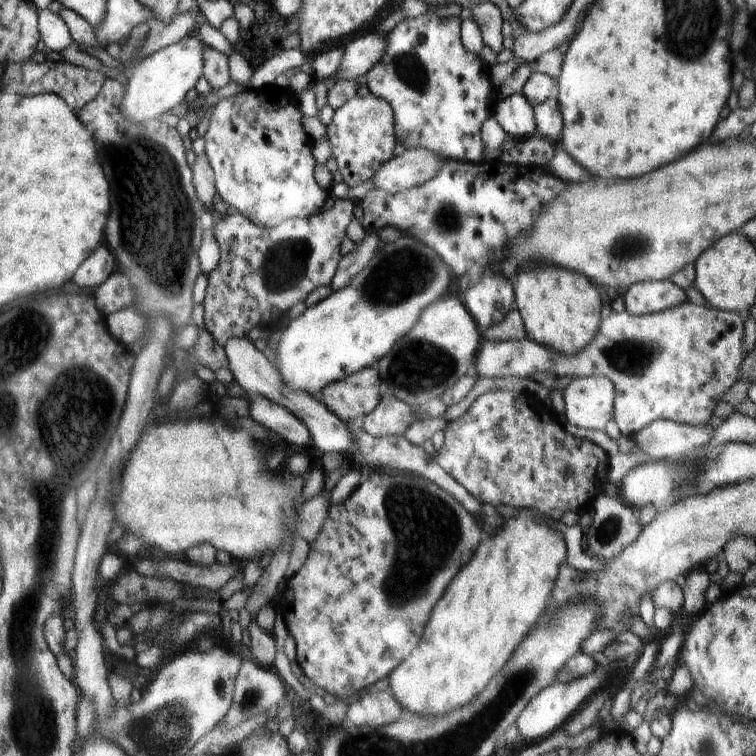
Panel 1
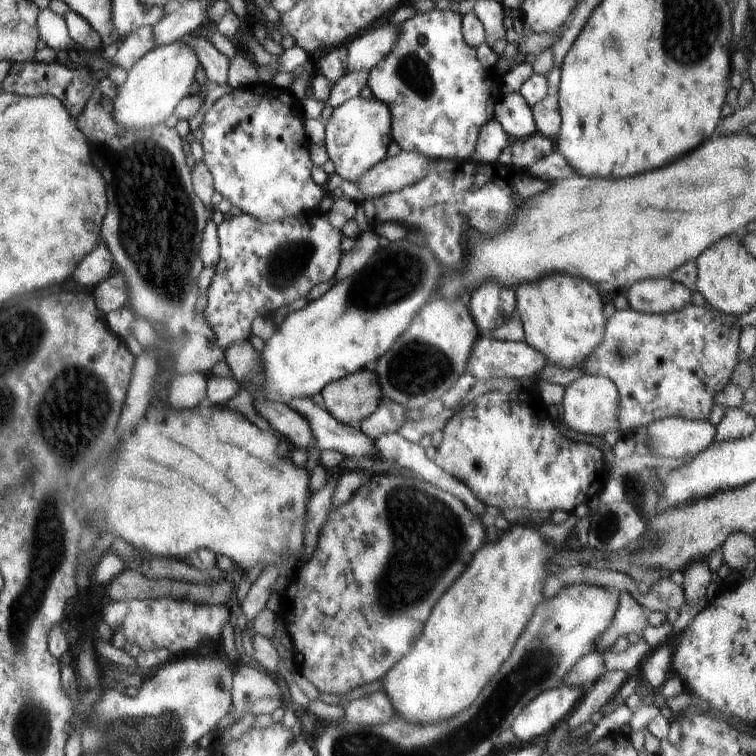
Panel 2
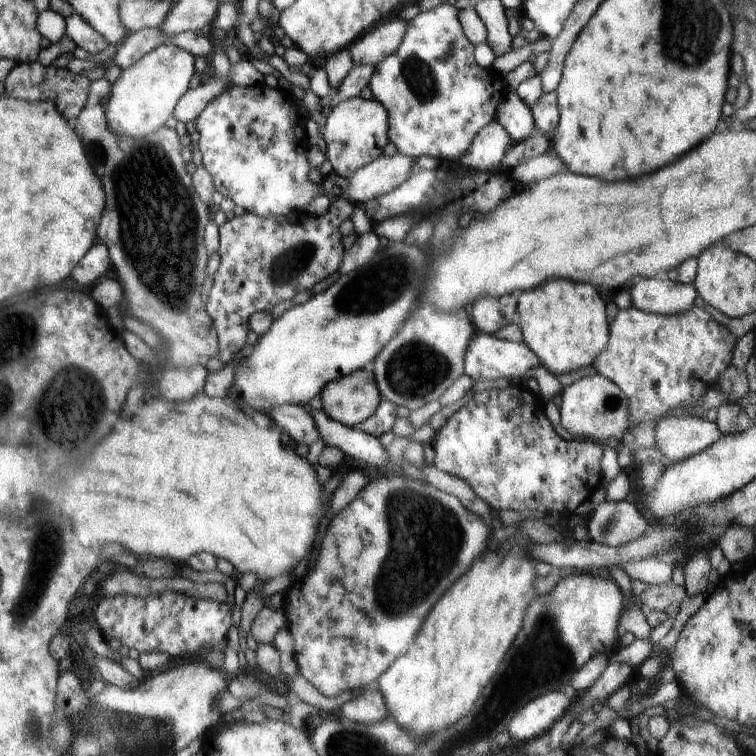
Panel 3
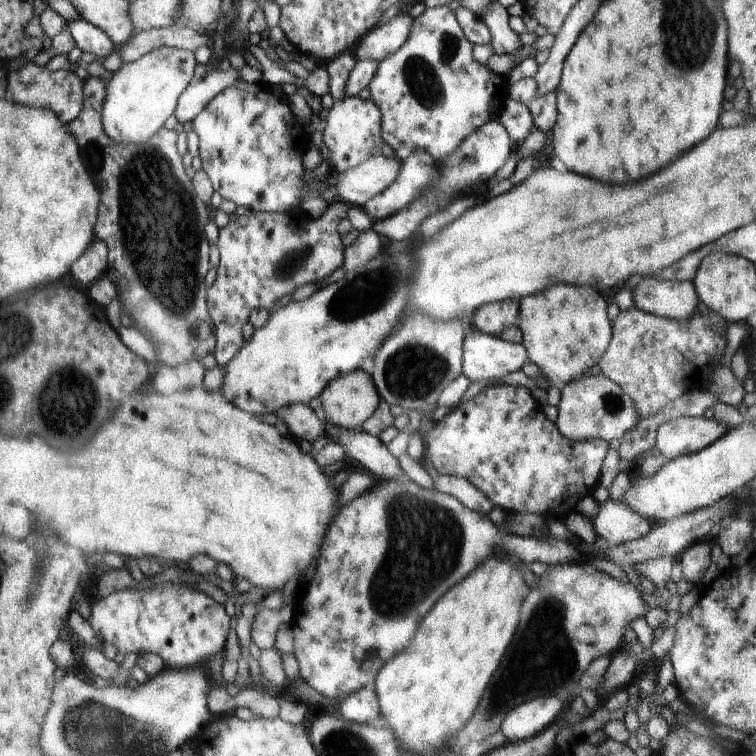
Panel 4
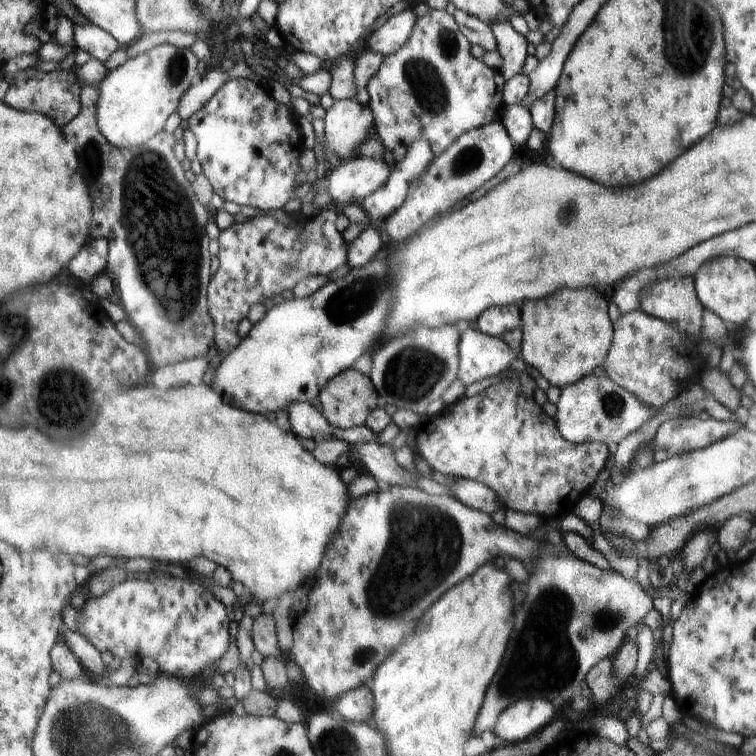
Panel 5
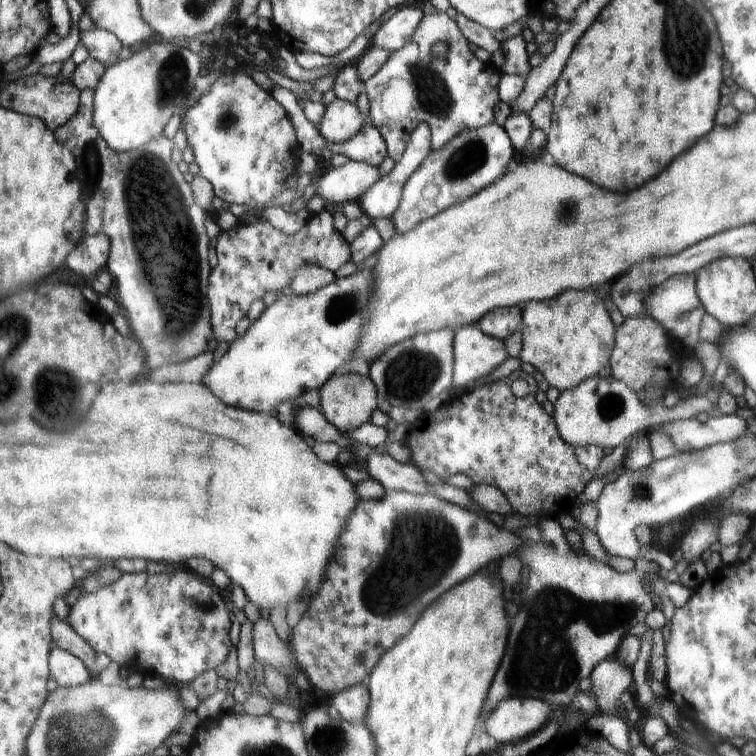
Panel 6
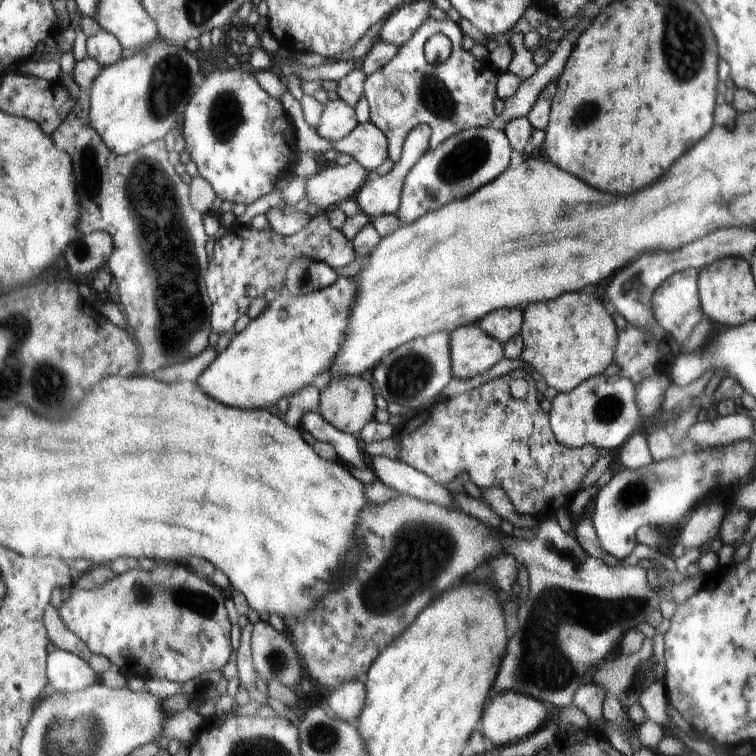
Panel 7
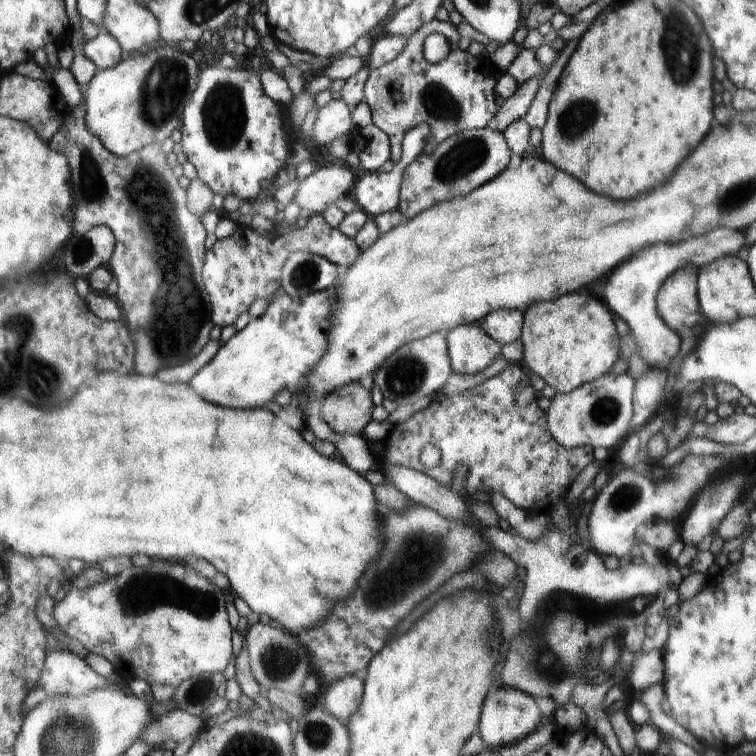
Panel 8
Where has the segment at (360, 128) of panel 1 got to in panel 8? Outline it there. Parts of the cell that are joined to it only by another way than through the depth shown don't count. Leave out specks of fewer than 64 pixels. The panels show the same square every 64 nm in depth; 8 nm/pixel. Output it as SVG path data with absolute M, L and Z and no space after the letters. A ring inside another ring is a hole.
M331 99L319 108L311 137L319 147L328 149L333 140L347 135L355 127L351 114L351 109L342 99Z

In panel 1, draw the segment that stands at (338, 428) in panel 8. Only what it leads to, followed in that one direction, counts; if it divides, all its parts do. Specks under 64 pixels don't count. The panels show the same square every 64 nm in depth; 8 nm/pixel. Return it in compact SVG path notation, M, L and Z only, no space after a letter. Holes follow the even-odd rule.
M365 368L327 384L321 392L324 404L340 420L354 423L378 406L383 389L378 370Z

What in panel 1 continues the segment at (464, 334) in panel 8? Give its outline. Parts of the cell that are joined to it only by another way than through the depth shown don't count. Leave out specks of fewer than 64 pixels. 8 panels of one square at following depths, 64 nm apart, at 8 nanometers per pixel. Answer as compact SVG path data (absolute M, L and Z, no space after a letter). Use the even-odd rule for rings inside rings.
M688 300L664 312L642 316L624 310L602 319L590 345L570 356L550 351L548 346L530 338L508 342L482 340L472 371L497 379L548 372L558 378L558 389L565 389L574 378L606 377L615 388L613 419L624 436L633 436L658 419L704 428L709 425L716 403L739 379L740 366L747 355L743 322L744 317L736 312Z

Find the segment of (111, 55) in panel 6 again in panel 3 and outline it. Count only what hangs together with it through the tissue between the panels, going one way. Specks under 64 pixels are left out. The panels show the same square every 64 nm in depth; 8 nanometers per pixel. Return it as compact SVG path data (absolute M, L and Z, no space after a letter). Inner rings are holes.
M76 13L66 18L66 35L75 42L76 47L84 48L90 55L102 52L109 45L104 35Z

